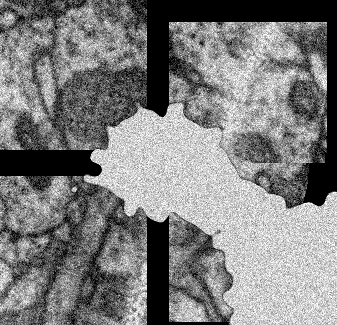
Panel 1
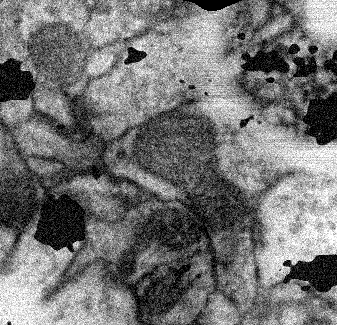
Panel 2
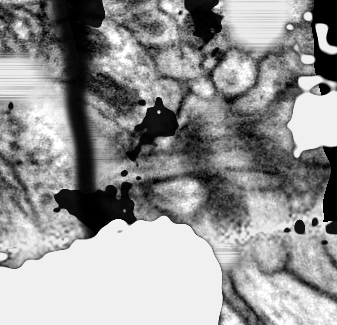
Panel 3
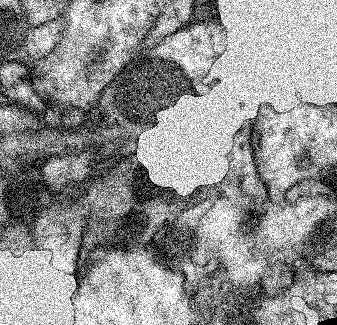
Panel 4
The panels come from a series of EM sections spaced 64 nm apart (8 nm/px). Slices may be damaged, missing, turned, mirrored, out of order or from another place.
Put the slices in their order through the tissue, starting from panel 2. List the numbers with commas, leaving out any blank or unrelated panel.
2, 4, 1, 3

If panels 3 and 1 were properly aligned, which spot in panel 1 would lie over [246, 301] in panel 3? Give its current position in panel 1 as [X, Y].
[207, 314]

